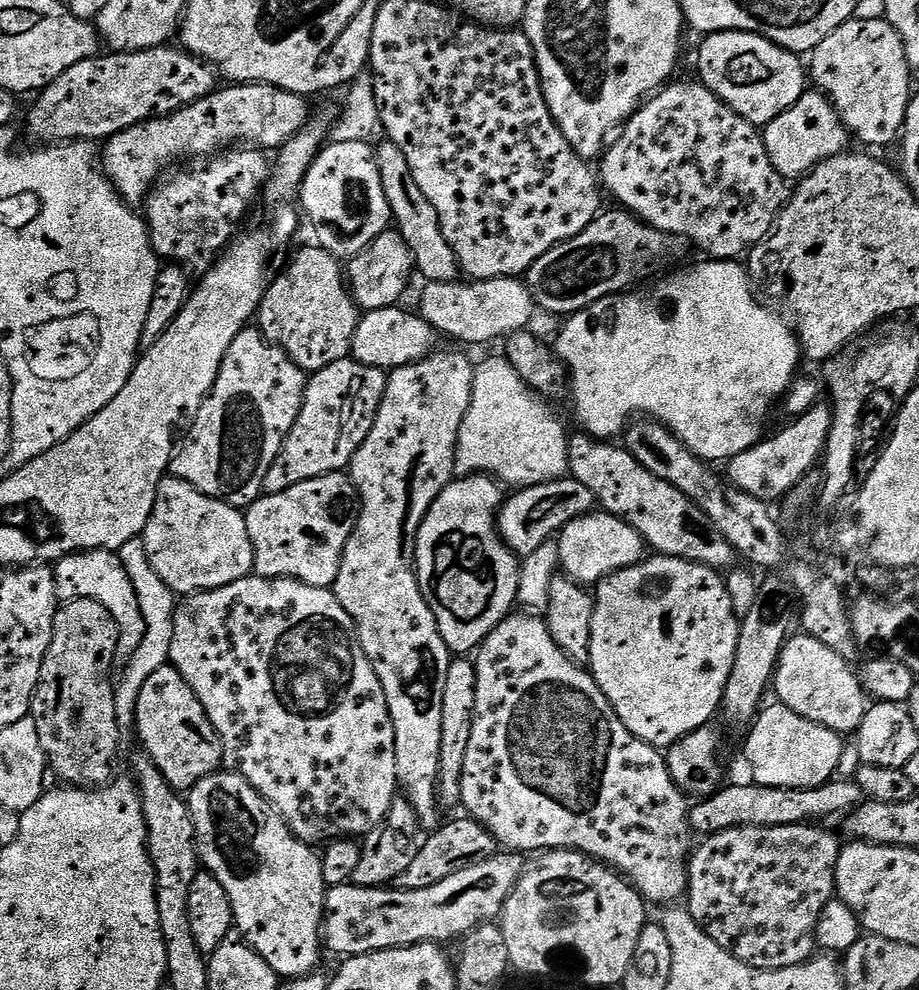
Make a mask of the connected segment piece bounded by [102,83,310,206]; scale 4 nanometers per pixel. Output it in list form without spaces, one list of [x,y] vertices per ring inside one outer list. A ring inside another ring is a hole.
[[[233,83],[231,86],[220,86],[206,98],[196,100],[190,106],[174,114],[135,124],[130,126],[130,130],[122,130],[111,136],[102,148],[102,171],[108,177],[109,182],[116,187],[120,197],[127,200],[129,205],[136,206],[136,203],[139,205],[147,201],[149,192],[152,191],[157,181],[173,167],[171,164],[175,160],[211,158],[221,150],[227,150],[241,142],[261,150],[280,149],[287,140],[294,138],[294,134],[298,134],[308,125],[310,119],[308,104],[309,101],[305,97],[269,84]]]

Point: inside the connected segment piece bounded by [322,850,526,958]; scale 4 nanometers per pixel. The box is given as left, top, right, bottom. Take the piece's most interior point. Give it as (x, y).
(357, 921)

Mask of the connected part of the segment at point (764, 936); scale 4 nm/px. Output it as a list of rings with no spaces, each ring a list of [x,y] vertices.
[[[811,823],[791,824],[790,826],[742,826],[741,828],[731,828],[715,832],[703,841],[704,845],[697,847],[693,851],[688,861],[688,895],[686,897],[686,907],[688,913],[702,926],[722,950],[726,950],[734,958],[738,958],[742,963],[748,964],[758,970],[782,970],[790,966],[805,964],[807,960],[813,959],[817,955],[818,945],[816,942],[816,927],[818,918],[826,906],[834,898],[836,890],[836,867],[842,847],[841,841],[836,841],[836,836],[832,832],[827,832],[824,826],[813,826]]]

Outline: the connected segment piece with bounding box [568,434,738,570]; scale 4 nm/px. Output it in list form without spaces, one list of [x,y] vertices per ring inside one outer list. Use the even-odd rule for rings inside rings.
[[[573,435],[568,441],[568,472],[571,479],[582,482],[582,486],[588,487],[590,494],[594,494],[594,498],[603,511],[609,512],[619,520],[626,521],[630,526],[634,526],[634,530],[638,530],[645,545],[653,553],[672,560],[689,560],[695,564],[705,564],[706,567],[717,570],[731,569],[737,563],[736,547],[725,538],[722,530],[718,530],[718,526],[714,526],[714,522],[710,522],[703,507],[695,500],[691,500],[689,496],[683,496],[674,485],[658,479],[654,473],[642,467],[632,457],[627,447],[620,445],[619,448],[616,442],[601,442],[595,436],[579,435]]]

